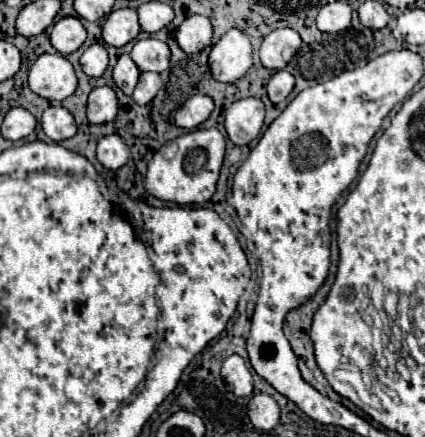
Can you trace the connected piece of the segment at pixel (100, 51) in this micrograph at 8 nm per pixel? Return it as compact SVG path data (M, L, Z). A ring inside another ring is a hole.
M92 44L90 48L84 50L80 56L80 66L86 76L90 78L100 78L108 66L108 54L102 44Z

